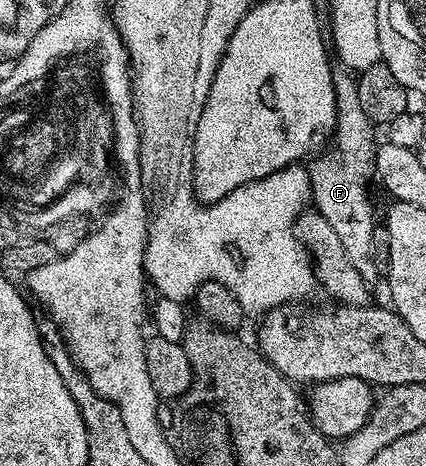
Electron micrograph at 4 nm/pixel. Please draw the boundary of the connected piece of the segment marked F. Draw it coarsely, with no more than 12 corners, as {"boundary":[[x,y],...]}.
{"boundary":[[335,79],[335,150],[312,160],[311,201],[369,283],[377,141],[358,80]]}

